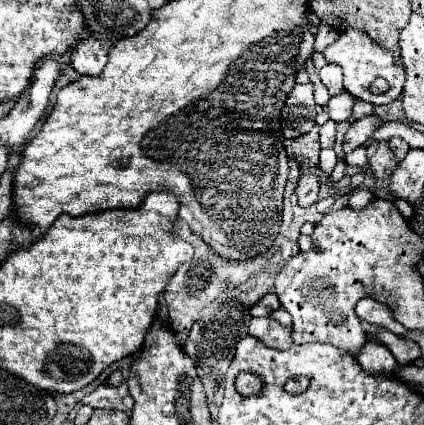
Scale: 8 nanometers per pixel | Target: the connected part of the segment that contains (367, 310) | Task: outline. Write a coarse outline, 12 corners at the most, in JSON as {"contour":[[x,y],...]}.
{"contour":[[373,298],[355,306],[359,320],[383,326],[393,334],[407,328],[393,318],[391,308]]}

